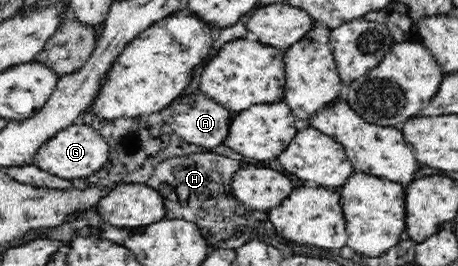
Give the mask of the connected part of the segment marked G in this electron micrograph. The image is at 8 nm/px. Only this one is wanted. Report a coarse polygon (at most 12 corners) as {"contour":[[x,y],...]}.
{"contour":[[72,124],[34,155],[62,179],[92,175],[109,160],[96,129]]}

